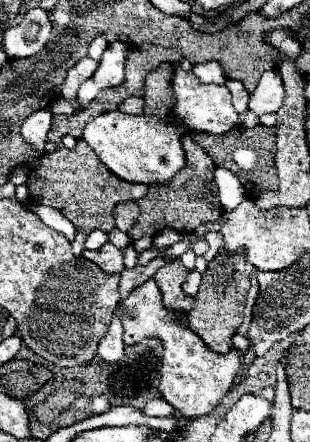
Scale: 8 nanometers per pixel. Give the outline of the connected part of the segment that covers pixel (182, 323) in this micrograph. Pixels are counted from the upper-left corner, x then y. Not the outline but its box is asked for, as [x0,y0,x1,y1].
[117,278,241,418]

